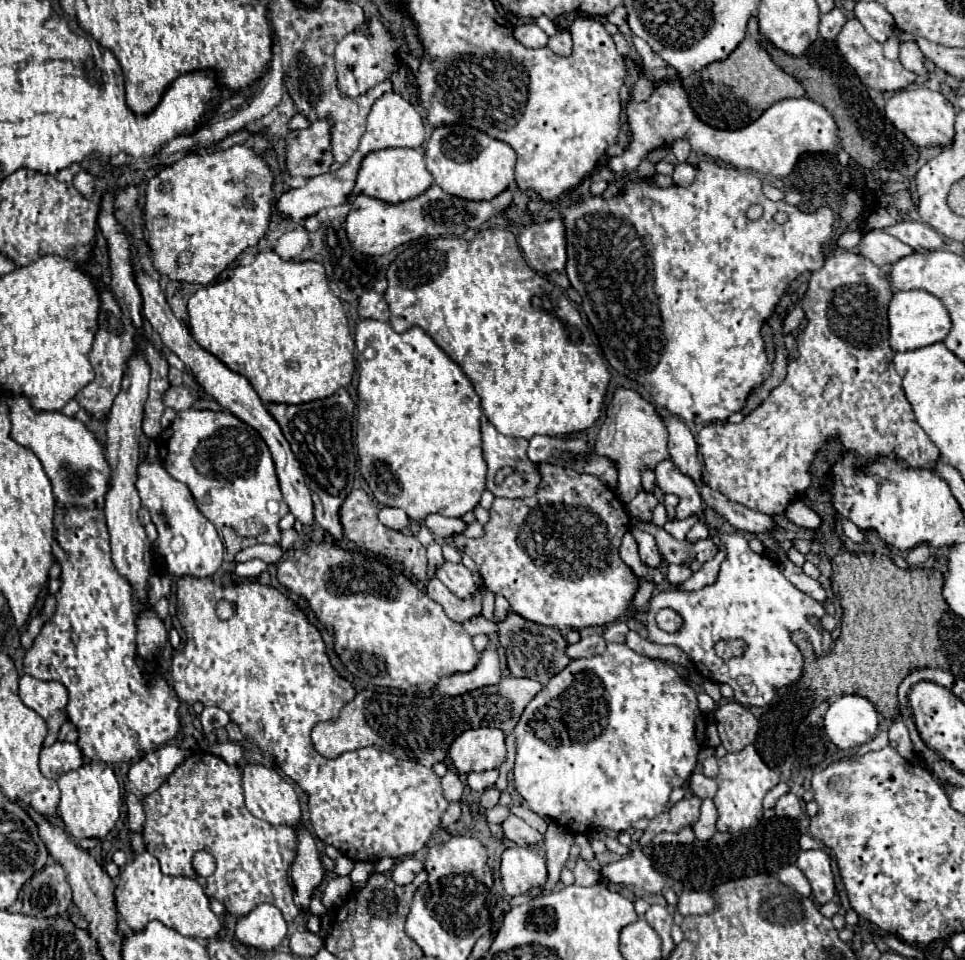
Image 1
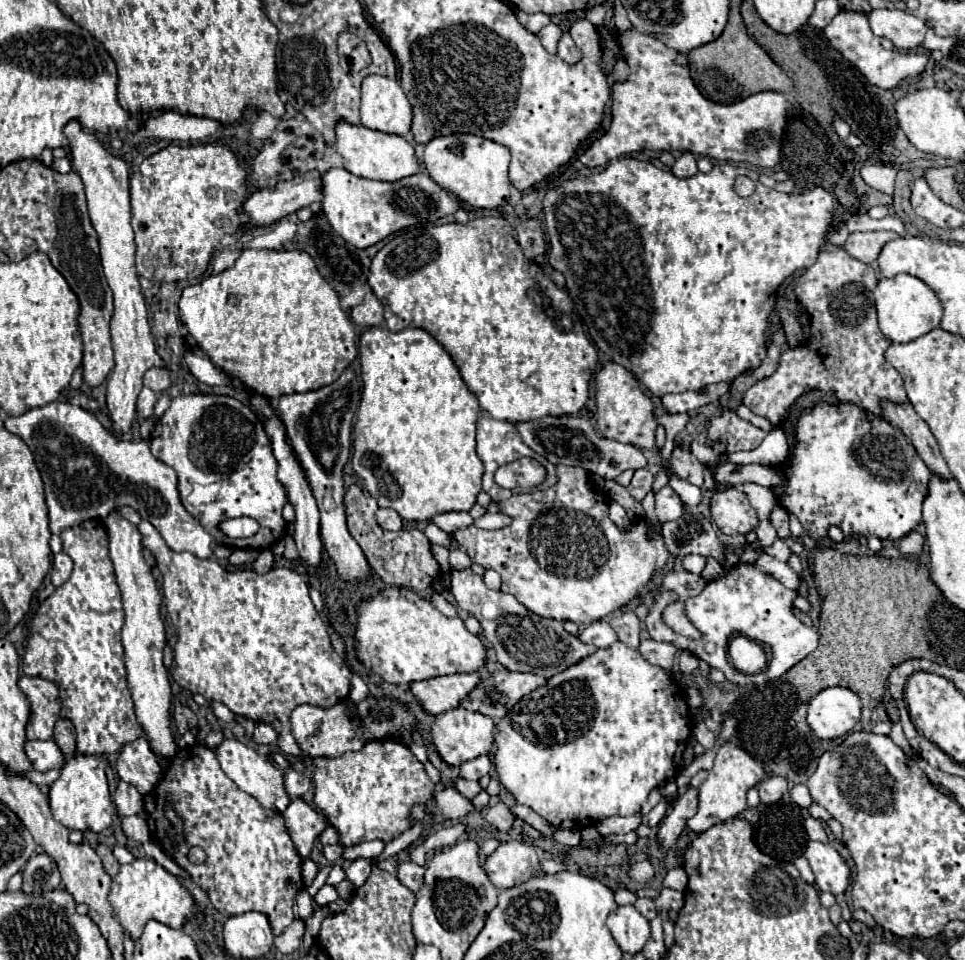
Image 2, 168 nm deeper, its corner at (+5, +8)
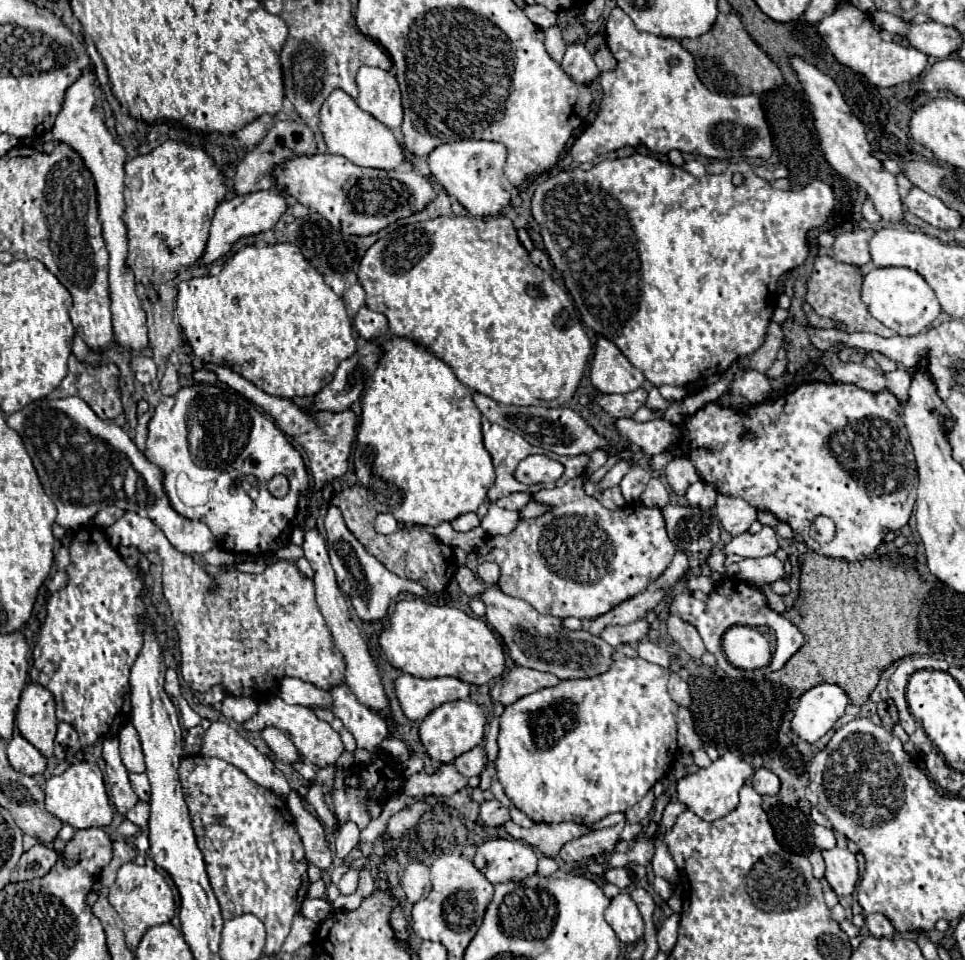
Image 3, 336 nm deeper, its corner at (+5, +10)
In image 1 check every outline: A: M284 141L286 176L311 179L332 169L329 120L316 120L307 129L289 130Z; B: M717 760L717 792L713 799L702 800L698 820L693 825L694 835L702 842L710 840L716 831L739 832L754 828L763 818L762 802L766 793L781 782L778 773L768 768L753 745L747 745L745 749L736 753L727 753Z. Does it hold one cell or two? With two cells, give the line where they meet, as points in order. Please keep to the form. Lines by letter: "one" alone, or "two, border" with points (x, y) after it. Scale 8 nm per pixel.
A: one
B: two, border (713, 799), (712, 801), (717, 813), (714, 827), (717, 830)

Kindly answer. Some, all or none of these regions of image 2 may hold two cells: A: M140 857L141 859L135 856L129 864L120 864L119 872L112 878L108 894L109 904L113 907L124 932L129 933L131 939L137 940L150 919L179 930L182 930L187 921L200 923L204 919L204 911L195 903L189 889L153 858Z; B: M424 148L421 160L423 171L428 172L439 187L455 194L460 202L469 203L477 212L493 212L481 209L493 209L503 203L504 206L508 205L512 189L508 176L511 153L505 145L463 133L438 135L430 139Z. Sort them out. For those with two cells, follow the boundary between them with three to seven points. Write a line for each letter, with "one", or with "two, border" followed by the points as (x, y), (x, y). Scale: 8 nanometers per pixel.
A: one
B: one

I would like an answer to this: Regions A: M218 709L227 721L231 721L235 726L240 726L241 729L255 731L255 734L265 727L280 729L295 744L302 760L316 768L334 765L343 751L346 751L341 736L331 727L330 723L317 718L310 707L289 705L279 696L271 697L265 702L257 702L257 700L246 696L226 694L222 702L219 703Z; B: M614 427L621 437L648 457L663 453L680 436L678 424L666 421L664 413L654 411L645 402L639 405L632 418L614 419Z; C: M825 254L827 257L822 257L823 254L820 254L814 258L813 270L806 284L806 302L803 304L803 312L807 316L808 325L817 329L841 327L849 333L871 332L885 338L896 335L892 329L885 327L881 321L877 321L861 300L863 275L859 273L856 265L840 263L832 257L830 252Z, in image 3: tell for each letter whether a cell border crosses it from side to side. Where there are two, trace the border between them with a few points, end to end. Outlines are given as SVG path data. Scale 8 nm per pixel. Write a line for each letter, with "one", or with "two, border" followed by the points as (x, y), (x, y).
A: two, border (258, 702), (257, 709), (253, 715), (240, 726)
B: two, border (632, 417), (638, 421), (648, 421), (657, 417), (663, 418)
C: two, border (806, 301), (820, 316), (836, 319), (841, 323), (841, 326)

